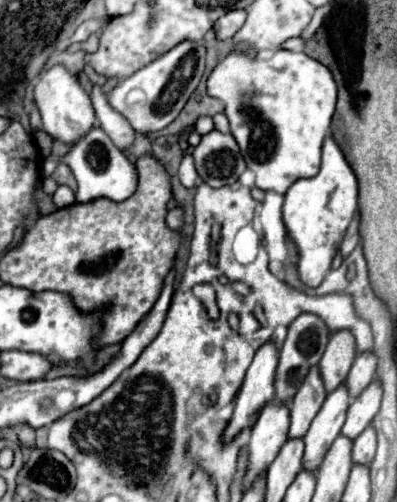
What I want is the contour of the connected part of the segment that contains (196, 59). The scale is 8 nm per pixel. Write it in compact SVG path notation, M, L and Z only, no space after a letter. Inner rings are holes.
M182 42L154 62L150 62L148 66L128 76L126 80L122 80L114 90L106 94L106 100L132 124L136 134L146 136L150 132L158 132L180 114L190 94L196 90L204 74L204 56L206 48L200 42Z

